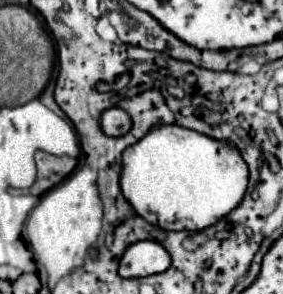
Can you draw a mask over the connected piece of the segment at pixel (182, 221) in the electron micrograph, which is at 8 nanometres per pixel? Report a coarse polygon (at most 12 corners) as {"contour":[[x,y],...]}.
{"contour":[[157,124],[121,190],[161,230],[205,230],[245,196],[235,146]]}

